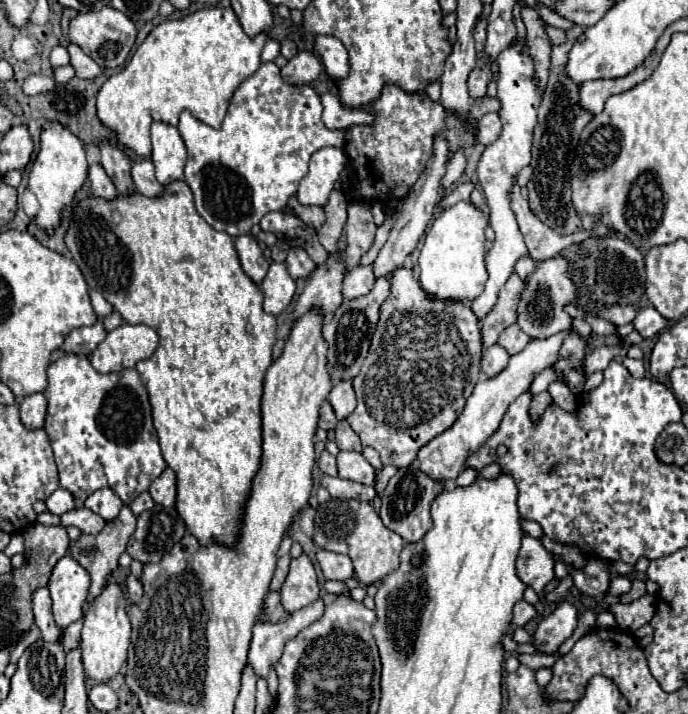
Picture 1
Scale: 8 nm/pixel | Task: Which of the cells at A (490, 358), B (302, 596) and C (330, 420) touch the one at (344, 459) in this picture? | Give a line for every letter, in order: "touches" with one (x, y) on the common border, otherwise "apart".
A: apart
B: apart
C: apart

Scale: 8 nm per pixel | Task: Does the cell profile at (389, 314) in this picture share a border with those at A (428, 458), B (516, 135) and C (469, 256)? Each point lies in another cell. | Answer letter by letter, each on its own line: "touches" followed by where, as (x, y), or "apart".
A: touches (452, 423)
B: touches (473, 313)
C: touches (436, 298)

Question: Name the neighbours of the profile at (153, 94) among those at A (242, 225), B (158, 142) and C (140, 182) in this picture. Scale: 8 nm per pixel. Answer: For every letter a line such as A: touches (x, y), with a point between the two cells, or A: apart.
A: touches (226, 109)
B: touches (149, 133)
C: touches (142, 159)

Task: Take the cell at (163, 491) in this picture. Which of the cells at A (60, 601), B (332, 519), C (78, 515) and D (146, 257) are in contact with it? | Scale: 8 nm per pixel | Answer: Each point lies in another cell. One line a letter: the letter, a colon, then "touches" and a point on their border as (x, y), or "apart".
A: apart
B: apart
C: apart
D: touches (175, 483)

